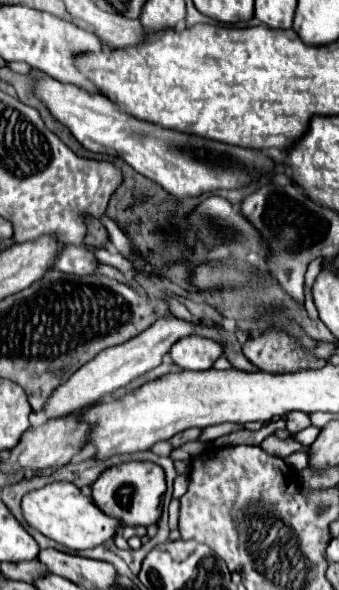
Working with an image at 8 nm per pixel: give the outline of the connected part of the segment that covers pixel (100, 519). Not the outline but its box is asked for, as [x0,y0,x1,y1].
[21,482,123,550]

